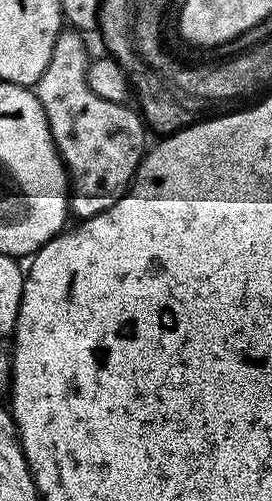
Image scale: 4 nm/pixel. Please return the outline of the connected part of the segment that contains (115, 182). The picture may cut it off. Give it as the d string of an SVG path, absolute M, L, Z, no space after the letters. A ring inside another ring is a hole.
M62 31L58 35L58 39L54 43L54 51L50 55L50 63L46 63L46 71L42 71L42 75L36 81L34 92L36 98L42 103L42 111L46 113L46 119L50 125L50 135L56 144L56 150L60 152L60 158L64 160L64 168L67 169L70 178L70 213L73 218L87 219L98 215L102 211L106 211L110 207L114 207L114 203L118 203L118 199L122 199L122 195L127 193L129 185L132 184L133 177L136 176L140 161L146 152L146 144L144 145L144 133L146 134L146 126L143 117L135 108L128 109L127 104L115 105L106 99L98 99L98 95L94 95L94 91L90 91L90 87L86 83L86 71L90 60L90 52L84 46L85 38L76 31Z

